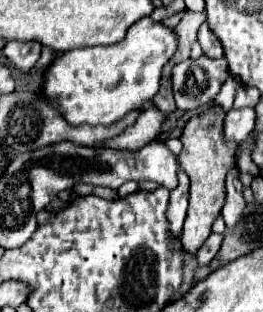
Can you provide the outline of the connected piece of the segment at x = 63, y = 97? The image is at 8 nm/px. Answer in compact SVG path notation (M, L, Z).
M144 16L134 22L126 38L112 46L74 48L56 54L44 72L42 94L66 118L68 124L114 124L126 112L144 108L160 88L160 70L176 52L176 36L170 28Z

